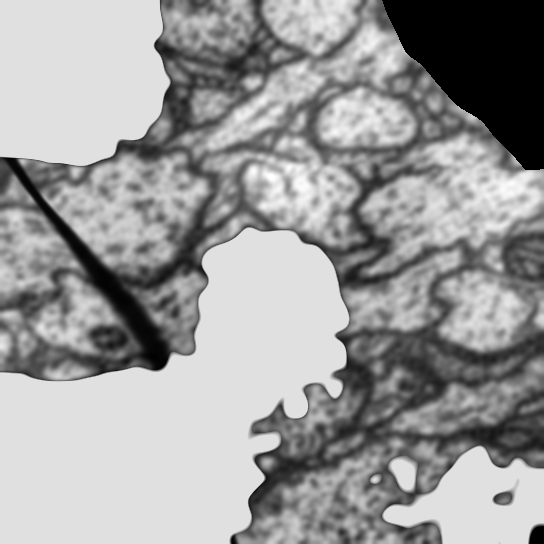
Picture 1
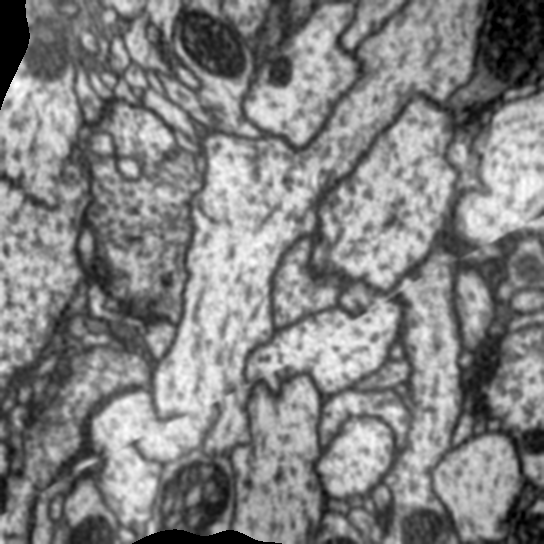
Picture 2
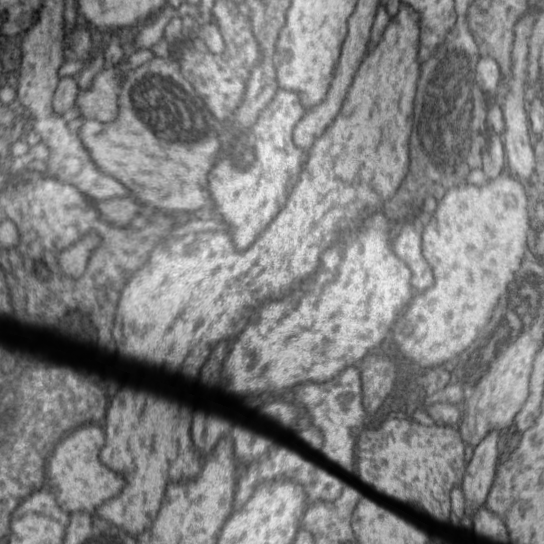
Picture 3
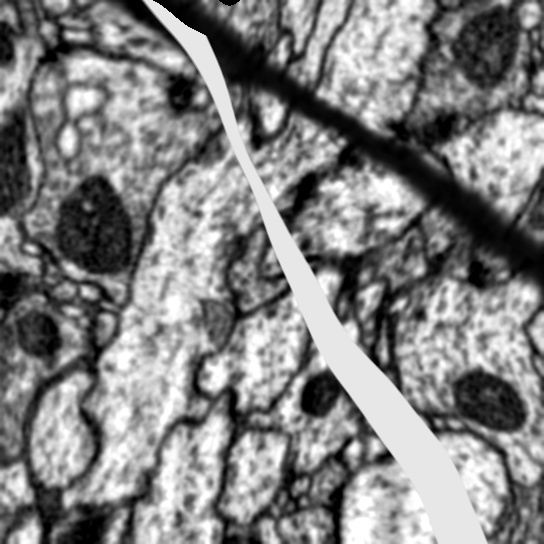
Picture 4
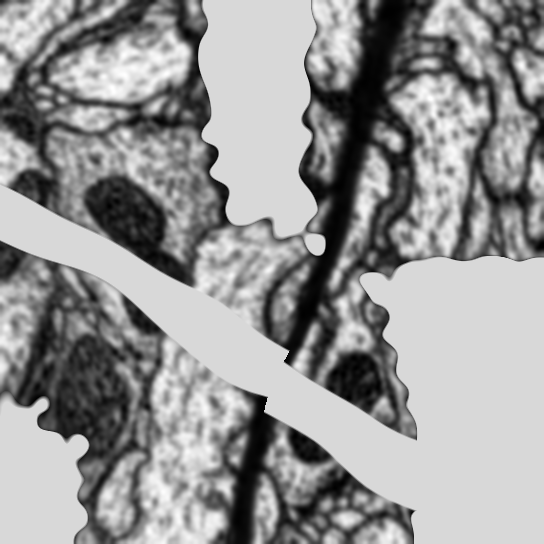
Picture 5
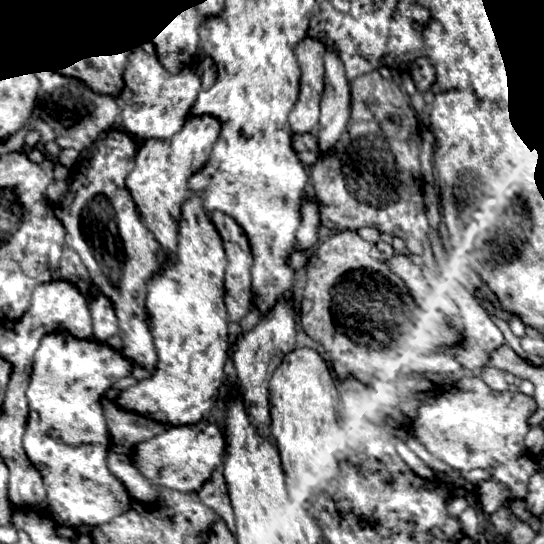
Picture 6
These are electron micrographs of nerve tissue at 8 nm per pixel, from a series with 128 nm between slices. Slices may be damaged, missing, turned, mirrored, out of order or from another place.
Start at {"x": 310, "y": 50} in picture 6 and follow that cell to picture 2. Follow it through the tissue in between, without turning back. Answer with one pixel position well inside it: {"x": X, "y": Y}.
{"x": 127, "y": 434}

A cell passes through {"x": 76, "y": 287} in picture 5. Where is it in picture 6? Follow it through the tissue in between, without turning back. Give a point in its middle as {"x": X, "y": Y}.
{"x": 482, "y": 336}

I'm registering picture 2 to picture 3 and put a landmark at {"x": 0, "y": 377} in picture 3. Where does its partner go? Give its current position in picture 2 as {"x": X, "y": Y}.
{"x": 39, "y": 354}

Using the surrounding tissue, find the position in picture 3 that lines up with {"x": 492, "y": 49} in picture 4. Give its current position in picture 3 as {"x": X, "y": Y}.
{"x": 449, "y": 126}

